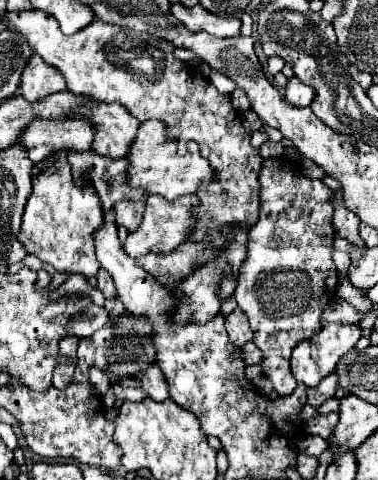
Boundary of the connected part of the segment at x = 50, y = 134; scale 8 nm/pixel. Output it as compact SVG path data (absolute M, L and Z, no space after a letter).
M66 119L60 123L36 121L24 129L18 143L28 147L32 163L40 163L48 155L62 149L90 151L94 135L96 127L88 119Z

